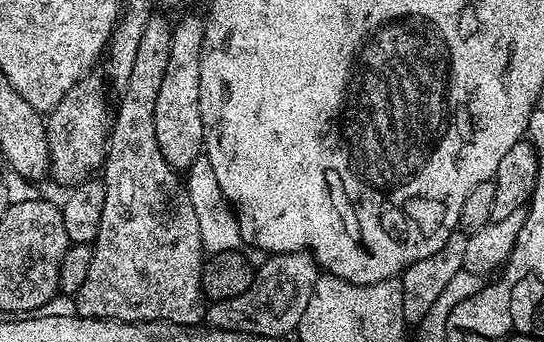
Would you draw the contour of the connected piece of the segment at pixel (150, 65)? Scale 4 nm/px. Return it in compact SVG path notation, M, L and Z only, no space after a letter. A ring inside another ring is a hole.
M154 16L147 20L139 48L135 51L131 77L120 91L121 103L118 106L116 103L111 118L107 157L103 163L106 200L97 238L92 243L91 268L87 268L87 280L83 280L75 296L76 313L83 318L108 318L115 322L170 322L176 326L201 326L207 318L207 299L201 288L203 247L199 236L199 216L195 216L195 204L186 183L182 179L180 182L178 171L163 160L159 140L155 140L155 100L159 97L159 84L163 84L163 72L167 72L172 35L170 19Z

